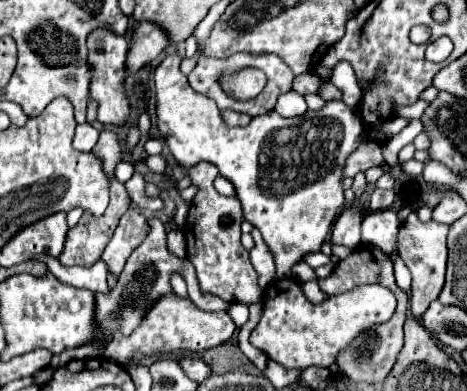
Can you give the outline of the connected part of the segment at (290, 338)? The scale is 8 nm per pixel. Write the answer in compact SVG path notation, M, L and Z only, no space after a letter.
M281 280L279 286L273 284L267 290L263 318L251 334L251 344L285 368L327 368L335 362L337 352L341 352L349 340L389 320L395 308L393 292L379 284L357 286L346 293L329 297L324 305L311 304L299 284L283 284L285 282Z

